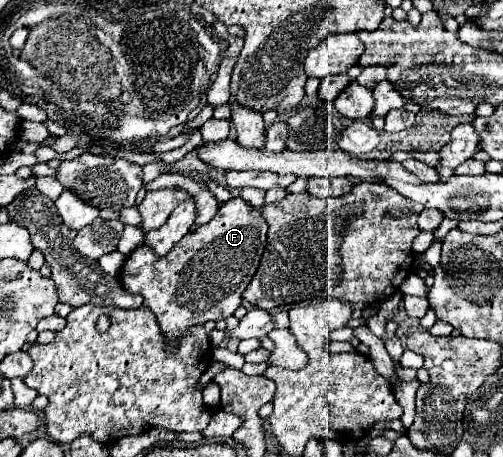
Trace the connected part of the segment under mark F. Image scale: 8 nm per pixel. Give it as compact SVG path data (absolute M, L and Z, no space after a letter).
M241 197L219 205L217 215L207 225L189 231L165 257L157 259L149 247L137 247L125 261L119 281L125 291L143 295L161 331L169 341L183 337L187 327L205 321L219 321L239 307L241 293L251 283L267 243L267 223L259 209Z

